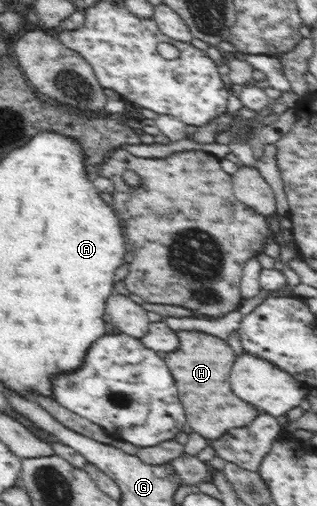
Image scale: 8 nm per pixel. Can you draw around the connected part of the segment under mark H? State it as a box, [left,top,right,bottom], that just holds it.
[160,330,260,441]

